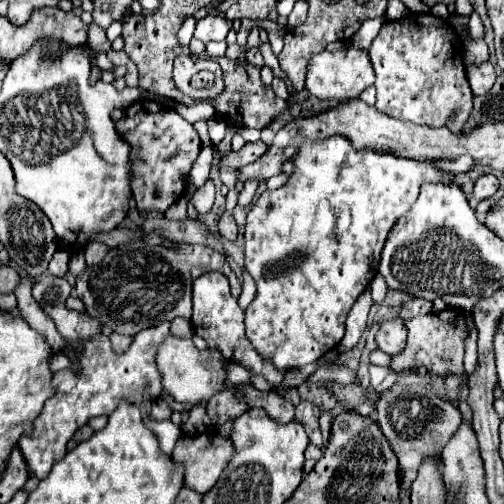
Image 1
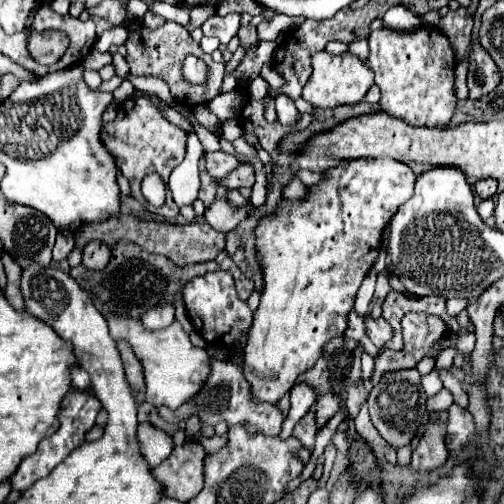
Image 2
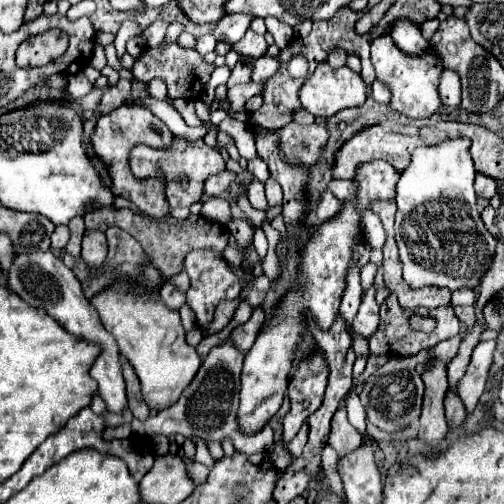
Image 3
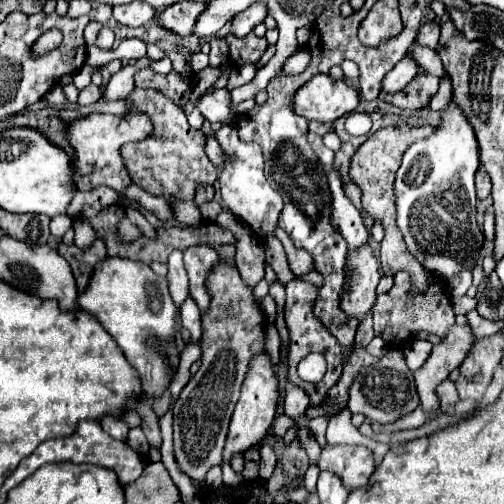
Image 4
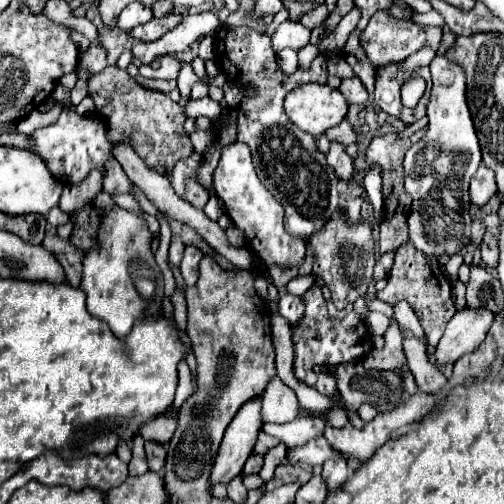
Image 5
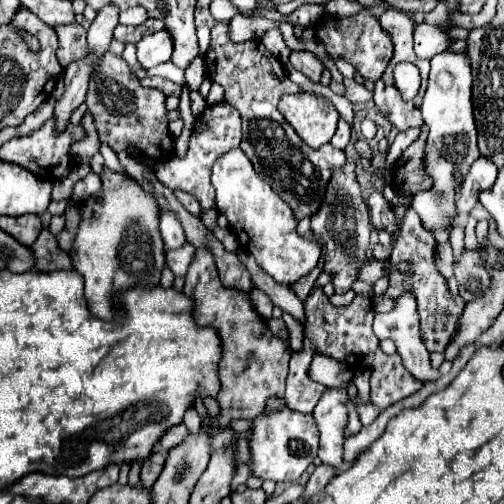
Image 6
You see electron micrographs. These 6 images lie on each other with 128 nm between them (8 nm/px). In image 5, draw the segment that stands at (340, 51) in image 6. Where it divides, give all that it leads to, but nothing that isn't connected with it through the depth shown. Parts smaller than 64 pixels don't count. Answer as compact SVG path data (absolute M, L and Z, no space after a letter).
M378 10L360 34L360 44L366 50L368 60L372 64L376 64L378 68L392 64L392 62L400 62L400 60L404 60L404 56L410 56L426 46L430 46L436 52L440 48L440 40L442 40L442 28L422 26L422 24L412 22L412 20L398 20L398 18L390 16L386 10Z

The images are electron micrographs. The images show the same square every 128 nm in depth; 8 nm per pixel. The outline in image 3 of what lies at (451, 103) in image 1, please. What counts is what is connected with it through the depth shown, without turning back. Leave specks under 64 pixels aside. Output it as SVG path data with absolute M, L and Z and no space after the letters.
M382 34L376 40L372 40L370 50L372 50L372 66L376 70L376 80L380 80L384 86L390 88L392 94L390 108L394 112L404 114L408 118L430 118L440 110L442 98L438 86L444 64L434 48L426 50L420 56L408 56L394 44L394 40L388 34Z

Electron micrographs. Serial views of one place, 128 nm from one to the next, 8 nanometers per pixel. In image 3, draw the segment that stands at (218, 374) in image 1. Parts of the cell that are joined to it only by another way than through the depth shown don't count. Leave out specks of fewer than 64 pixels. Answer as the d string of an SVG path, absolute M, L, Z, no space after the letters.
M104 292L104 296L96 296L96 300L90 302L98 310L104 328L116 338L120 354L128 358L140 378L144 402L158 412L176 404L202 366L196 348L186 342L180 314L160 304L158 292L152 292L152 296L120 296L120 292Z

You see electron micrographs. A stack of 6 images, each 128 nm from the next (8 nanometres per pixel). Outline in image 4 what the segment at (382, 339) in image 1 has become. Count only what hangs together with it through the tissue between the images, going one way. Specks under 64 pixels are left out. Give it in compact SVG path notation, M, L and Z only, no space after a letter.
M368 246L358 250L348 260L346 274L350 274L352 278L352 288L350 288L350 294L344 292L340 306L348 316L354 316L360 322L366 318L368 312L372 312L376 304L376 286L380 280L376 258L372 256Z

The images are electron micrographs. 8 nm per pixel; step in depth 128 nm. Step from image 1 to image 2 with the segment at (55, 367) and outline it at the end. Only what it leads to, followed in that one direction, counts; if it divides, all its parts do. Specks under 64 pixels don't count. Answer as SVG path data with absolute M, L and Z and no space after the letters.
M72 366L70 368L70 378L72 378L72 384L78 388L78 390L88 390L90 388L90 376L88 372L82 368L82 366Z

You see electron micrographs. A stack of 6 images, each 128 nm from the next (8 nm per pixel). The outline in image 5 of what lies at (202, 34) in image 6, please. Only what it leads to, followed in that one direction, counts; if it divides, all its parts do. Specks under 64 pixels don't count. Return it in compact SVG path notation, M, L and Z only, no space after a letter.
M210 36L202 38L200 40L200 52L198 52L198 56L204 58L204 60L210 60L210 58L214 58L214 54L216 54L216 50L214 50L214 38L210 38Z

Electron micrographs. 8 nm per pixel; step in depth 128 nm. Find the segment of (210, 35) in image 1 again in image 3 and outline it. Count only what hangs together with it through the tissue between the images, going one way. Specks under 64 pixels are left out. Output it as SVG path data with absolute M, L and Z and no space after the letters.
M228 14L224 16L214 28L212 28L212 36L220 42L226 42L226 44L234 44L238 42L248 26L250 26L250 20L252 16L244 16L244 14Z

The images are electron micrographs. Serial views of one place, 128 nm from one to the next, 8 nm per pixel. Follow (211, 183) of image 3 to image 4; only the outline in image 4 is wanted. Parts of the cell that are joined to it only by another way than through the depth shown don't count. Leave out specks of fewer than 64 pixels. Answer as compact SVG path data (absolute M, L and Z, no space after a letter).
M204 184L204 186L200 186L200 188L196 190L196 198L194 198L194 202L200 206L200 204L204 204L204 202L210 202L212 198L214 198L214 186Z

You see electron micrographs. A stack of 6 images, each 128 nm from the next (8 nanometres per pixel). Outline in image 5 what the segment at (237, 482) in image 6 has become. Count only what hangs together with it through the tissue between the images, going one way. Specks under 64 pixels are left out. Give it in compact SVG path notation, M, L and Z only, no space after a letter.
M250 454L242 474L258 474L260 468L262 468L262 454Z

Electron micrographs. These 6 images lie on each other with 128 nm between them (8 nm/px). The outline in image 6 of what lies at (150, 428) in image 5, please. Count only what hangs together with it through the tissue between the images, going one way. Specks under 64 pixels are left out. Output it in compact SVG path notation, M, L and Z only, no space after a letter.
M182 422L176 424L176 426L172 426L172 428L168 428L168 430L162 434L164 438L160 438L160 442L158 442L160 450L162 450L162 452L168 452L172 446L180 444L180 440L182 440L186 434L188 434L188 430L186 430L186 426L184 426Z

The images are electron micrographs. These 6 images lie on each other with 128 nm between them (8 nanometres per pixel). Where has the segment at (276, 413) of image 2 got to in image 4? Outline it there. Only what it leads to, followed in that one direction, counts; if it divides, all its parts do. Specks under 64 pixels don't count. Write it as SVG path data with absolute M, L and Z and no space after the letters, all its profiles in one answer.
M226 262L220 264L220 268L216 268L216 272L212 272L212 278L208 278L208 288L212 288L212 308L206 314L202 314L202 366L190 378L190 382L184 386L182 394L174 402L174 410L172 410L174 412L174 454L176 454L176 460L182 468L182 472L190 480L200 482L198 494L208 492L208 488L204 484L208 468L222 462L222 452L224 452L224 444L226 444L226 436L228 436L228 422L230 422L230 416L238 402L240 386L246 376L250 358L254 354L264 352L264 326L266 326L266 318L264 318L256 298L252 296L252 288L248 288L240 280L236 266L230 266Z

